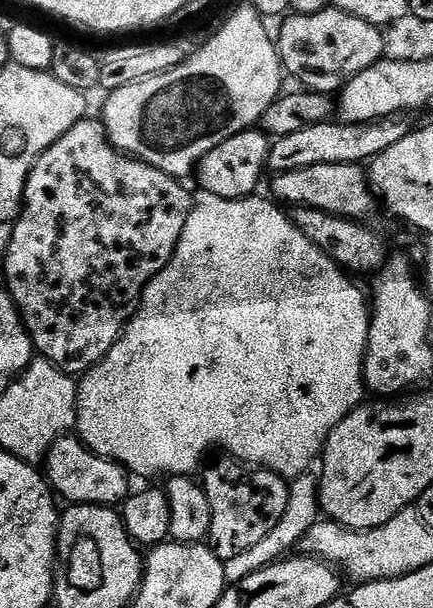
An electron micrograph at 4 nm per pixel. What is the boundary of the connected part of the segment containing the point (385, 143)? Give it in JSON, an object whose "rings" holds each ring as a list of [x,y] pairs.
{"rings":[[[392,117],[368,123],[328,121],[321,125],[309,125],[309,129],[300,129],[298,133],[289,133],[289,137],[281,137],[272,142],[267,158],[267,171],[275,175],[284,175],[297,169],[309,169],[313,165],[366,164],[385,153],[385,149],[397,145],[401,137],[413,130],[413,123],[407,119],[410,118]]]}

